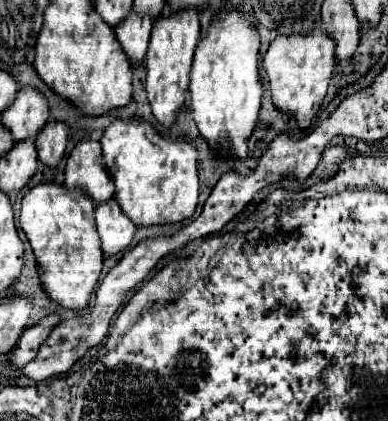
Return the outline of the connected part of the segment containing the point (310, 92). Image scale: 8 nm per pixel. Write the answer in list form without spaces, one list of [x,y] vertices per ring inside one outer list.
[[[321,21],[315,23],[311,31],[305,31],[305,35],[277,35],[275,41],[271,41],[263,57],[263,69],[269,77],[273,103],[279,111],[291,113],[299,121],[301,129],[309,127],[311,119],[319,111],[319,105],[327,95],[335,61],[335,41],[327,31],[323,31]]]

